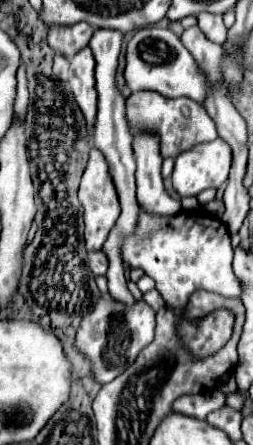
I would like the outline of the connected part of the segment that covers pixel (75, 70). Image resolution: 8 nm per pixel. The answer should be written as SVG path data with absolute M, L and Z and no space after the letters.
M89 47L77 51L71 59L69 89L73 91L85 119L89 121L89 129L93 129L97 113L97 91L95 91L95 59Z

